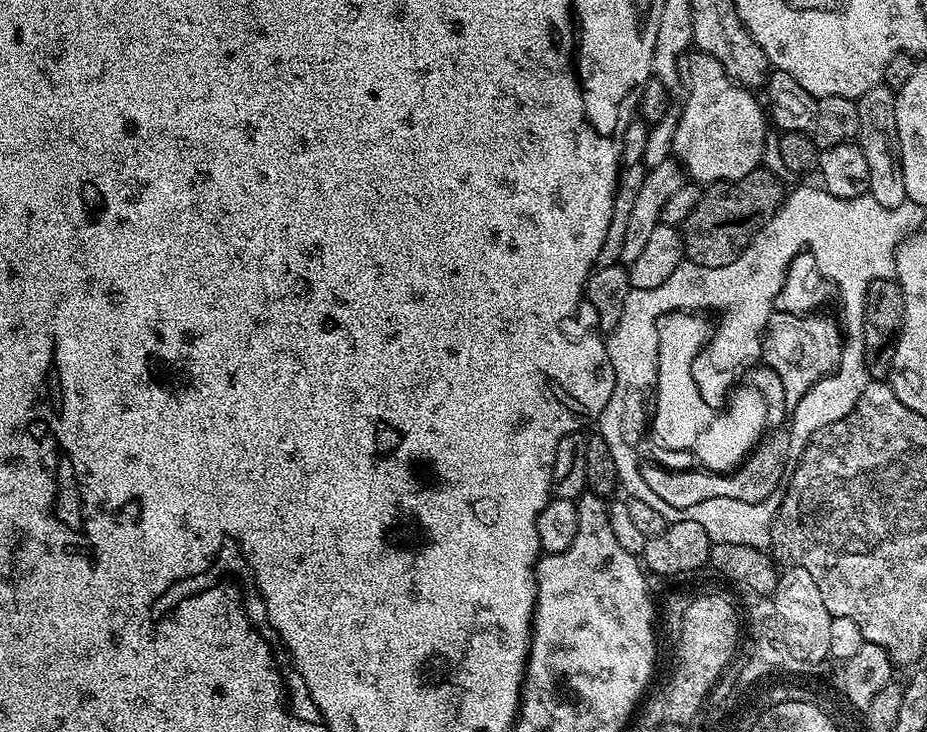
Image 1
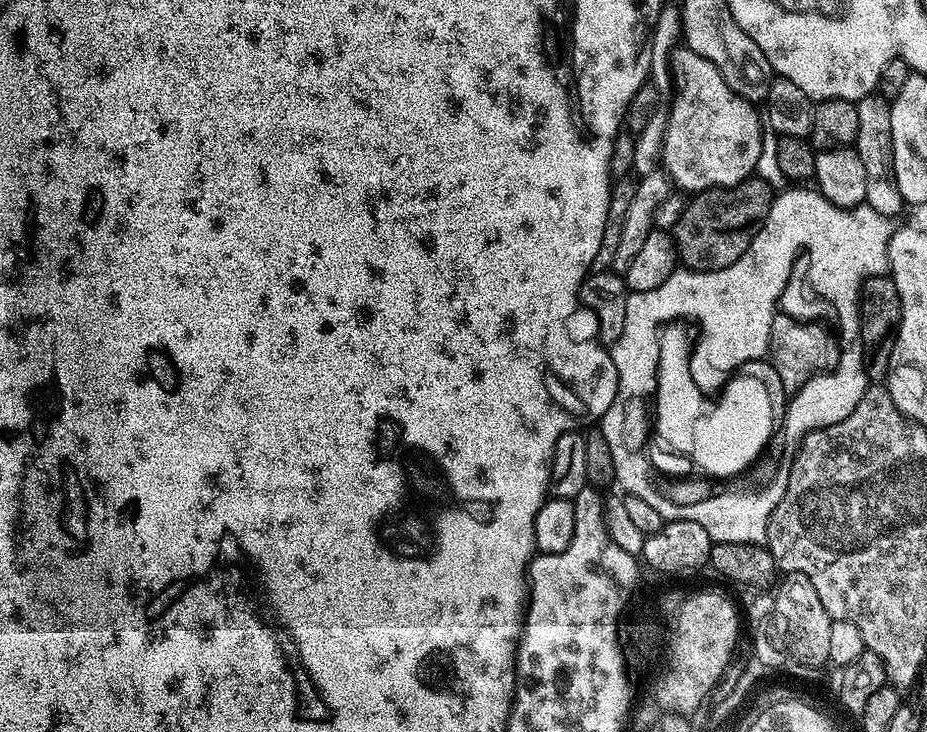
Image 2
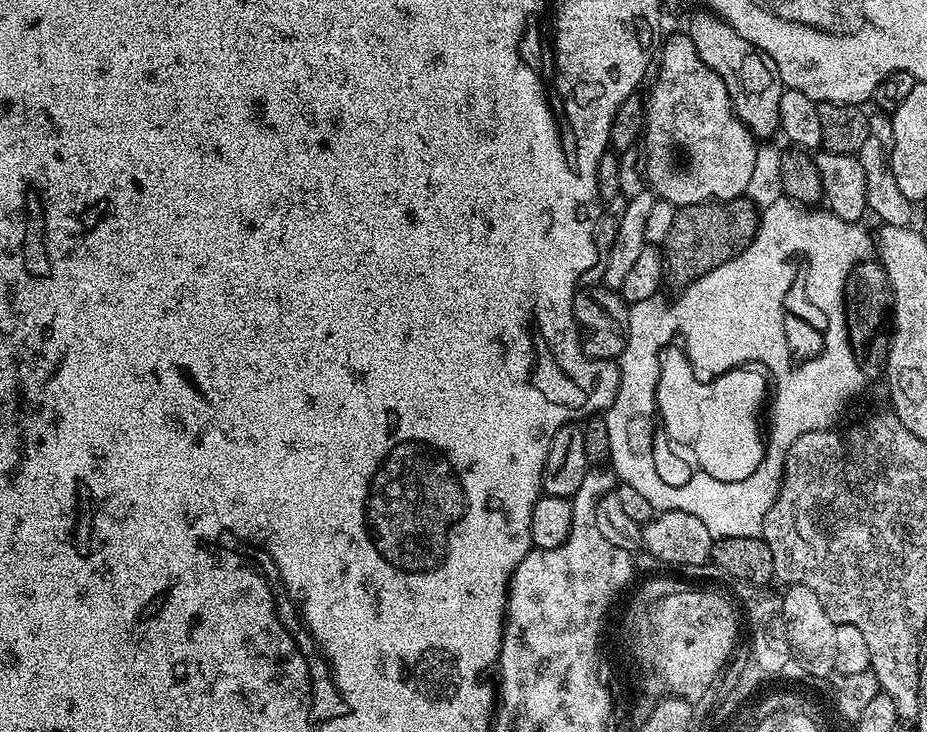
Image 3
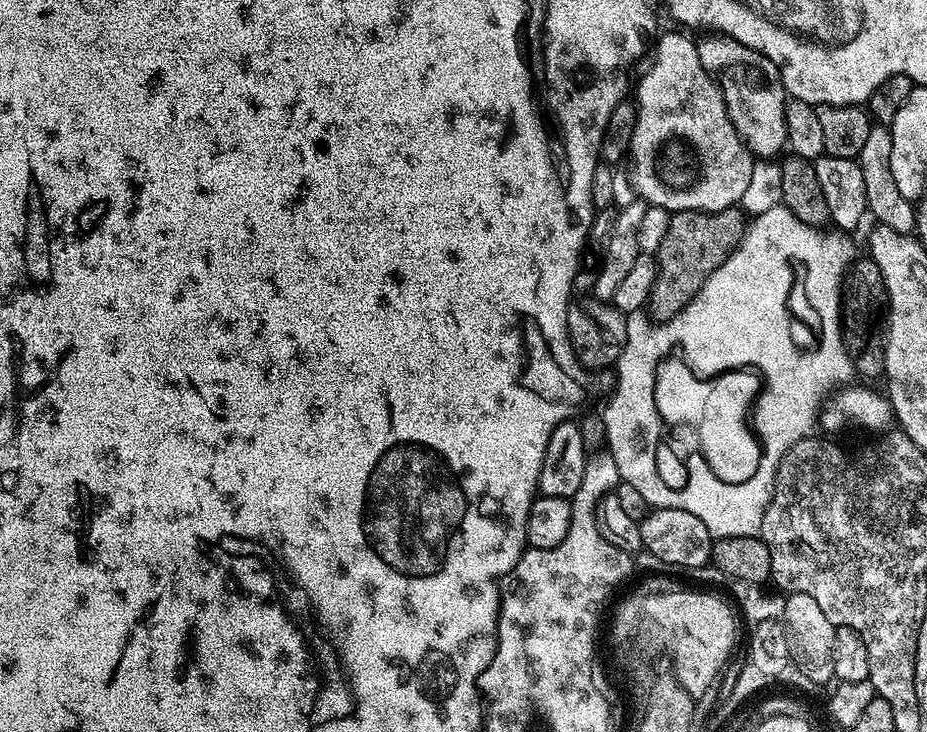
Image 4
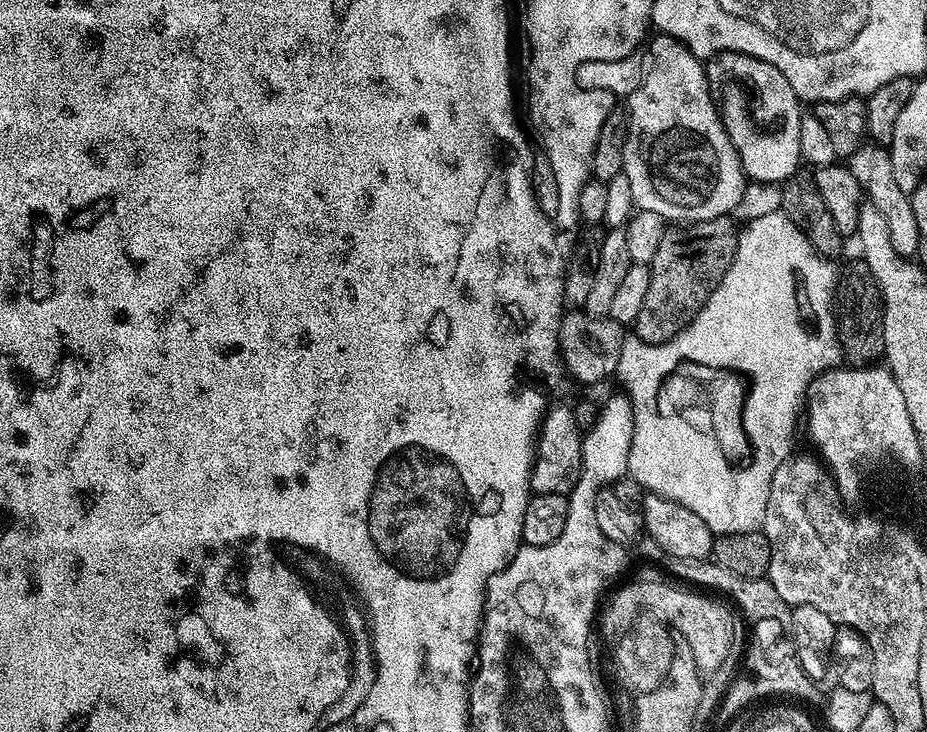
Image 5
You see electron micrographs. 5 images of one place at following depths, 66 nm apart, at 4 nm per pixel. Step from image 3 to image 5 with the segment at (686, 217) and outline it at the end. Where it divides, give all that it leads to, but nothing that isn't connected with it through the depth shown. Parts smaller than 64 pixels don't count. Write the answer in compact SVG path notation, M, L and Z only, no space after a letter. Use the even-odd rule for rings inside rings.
M731 215L669 227L650 265L650 286L634 325L635 336L647 344L661 344L678 335L730 270L739 241L738 224Z

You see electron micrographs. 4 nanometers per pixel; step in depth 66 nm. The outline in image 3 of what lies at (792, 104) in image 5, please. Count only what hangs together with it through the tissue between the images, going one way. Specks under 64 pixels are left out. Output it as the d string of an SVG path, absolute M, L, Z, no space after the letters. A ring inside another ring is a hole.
M700 10L700 13L689 22L686 35L692 39L700 61L710 66L710 70L714 70L718 78L722 78L728 97L732 99L732 109L736 112L736 117L753 136L763 138L777 135L776 104L780 101L782 85L768 57L759 52L753 44L746 42L746 38L739 36L719 16L707 10Z

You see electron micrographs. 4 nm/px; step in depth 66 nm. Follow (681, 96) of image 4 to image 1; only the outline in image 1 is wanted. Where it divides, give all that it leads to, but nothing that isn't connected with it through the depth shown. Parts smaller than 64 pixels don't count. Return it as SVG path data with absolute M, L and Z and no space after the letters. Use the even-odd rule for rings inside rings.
M689 50L684 53L680 58L680 75L682 77L682 97L684 96L684 109L681 110L680 116L675 117L676 129L672 135L672 156L678 161L681 168L684 169L687 179L695 182L701 186L707 186L709 184L719 184L725 180L737 180L738 178L746 178L746 174L757 171L761 167L760 159L764 156L764 139L768 136L768 128L770 129L770 120L766 115L766 108L763 103L760 104L755 100L753 93L747 88L743 88L741 84L737 84L736 81L731 80L726 74L726 70L723 66L716 61L712 56L708 56L706 53L699 50Z

